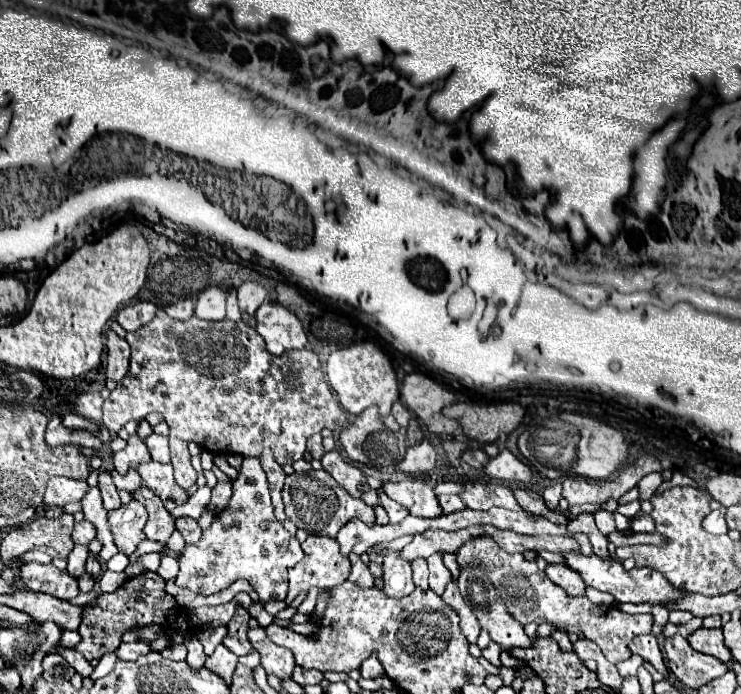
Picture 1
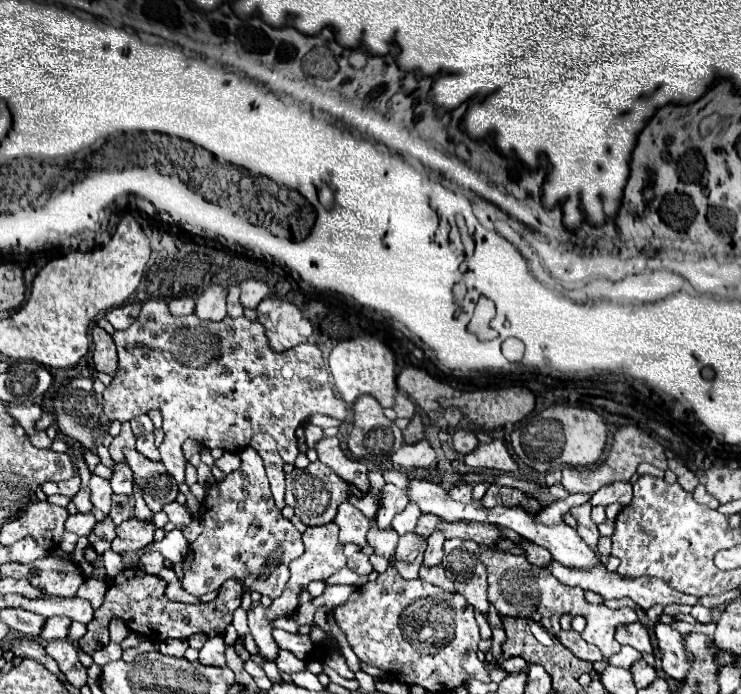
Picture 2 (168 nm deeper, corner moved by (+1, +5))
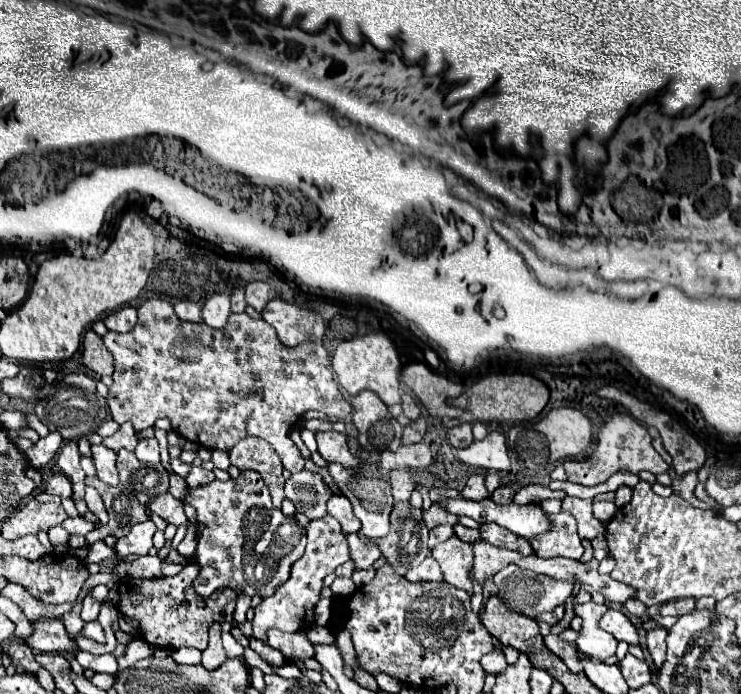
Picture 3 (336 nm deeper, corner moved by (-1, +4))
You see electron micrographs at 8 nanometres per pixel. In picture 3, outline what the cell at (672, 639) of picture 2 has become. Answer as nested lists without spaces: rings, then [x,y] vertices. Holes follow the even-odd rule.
[[[652,629],[652,631],[648,631],[648,637],[646,637],[648,651],[658,669],[662,667],[662,661],[666,657],[666,633],[668,633],[666,629]]]

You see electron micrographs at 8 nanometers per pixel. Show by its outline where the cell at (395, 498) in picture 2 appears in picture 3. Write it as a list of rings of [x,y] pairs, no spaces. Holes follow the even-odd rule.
[[[398,469],[398,471],[390,473],[390,485],[392,485],[394,501],[408,501],[412,491],[414,491],[412,475],[408,471],[404,471],[404,469]]]

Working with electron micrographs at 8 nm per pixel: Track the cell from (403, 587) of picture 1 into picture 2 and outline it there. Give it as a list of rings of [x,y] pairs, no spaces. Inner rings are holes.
[[[376,518],[370,520],[370,530],[368,530],[368,544],[376,550],[376,554],[388,558],[392,562],[396,542],[398,542],[398,532],[392,528],[378,528]]]

